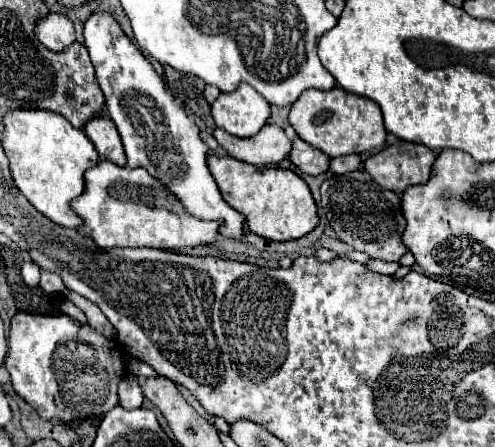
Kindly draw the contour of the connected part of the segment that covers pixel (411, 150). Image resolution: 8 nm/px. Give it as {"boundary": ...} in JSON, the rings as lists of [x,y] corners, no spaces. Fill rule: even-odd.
{"boundary":[[[401,142],[369,156],[363,168],[379,186],[401,194],[409,186],[425,184],[429,180],[433,162],[435,154],[431,148],[413,142]]]}

